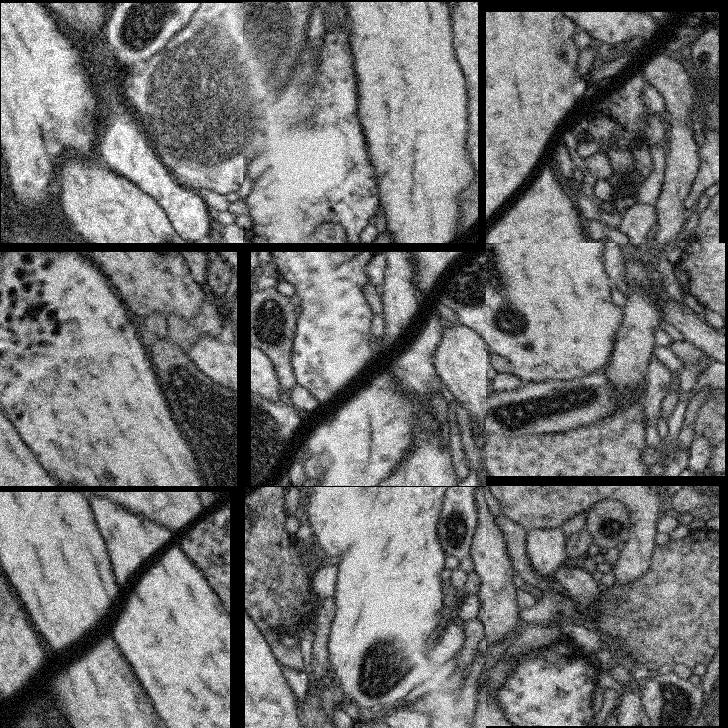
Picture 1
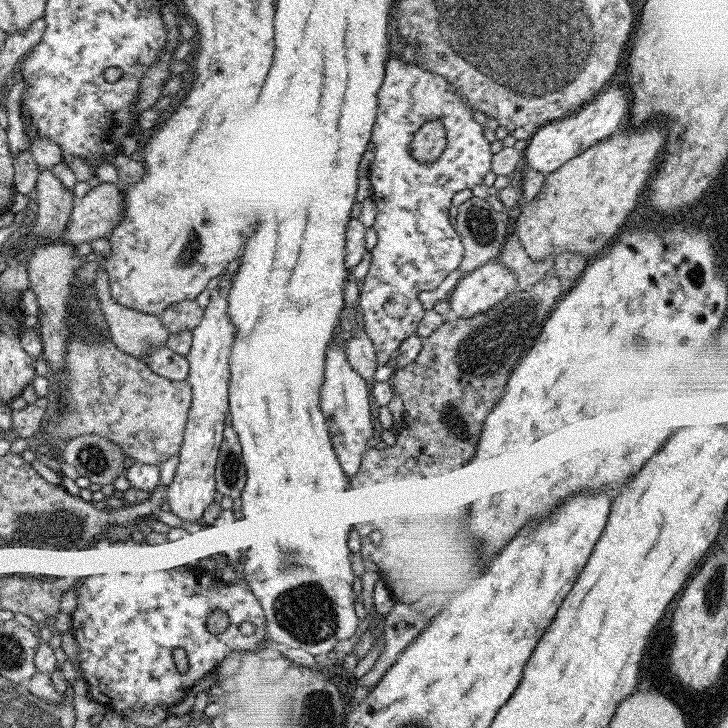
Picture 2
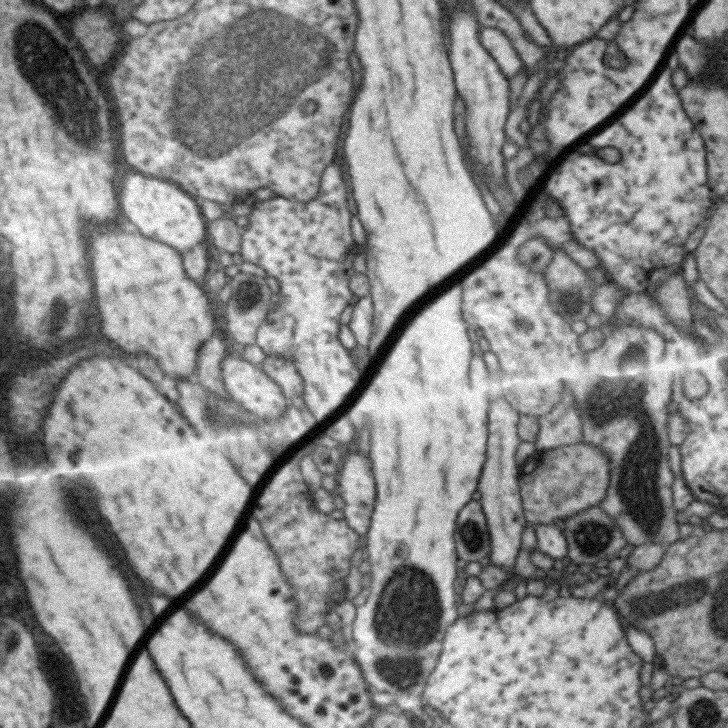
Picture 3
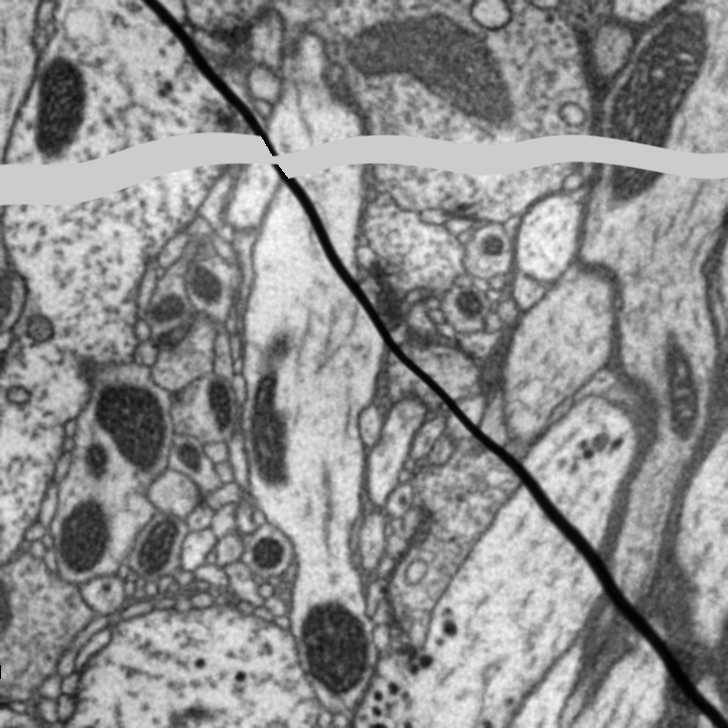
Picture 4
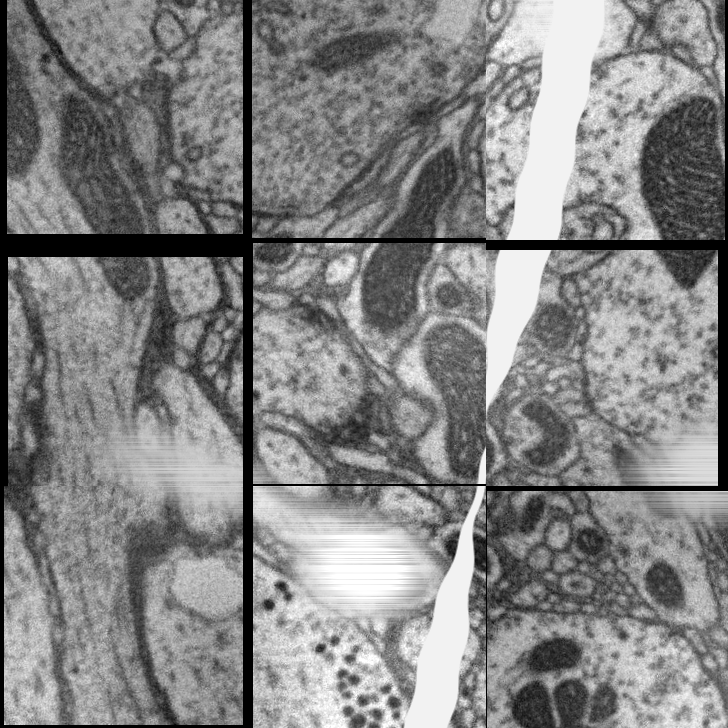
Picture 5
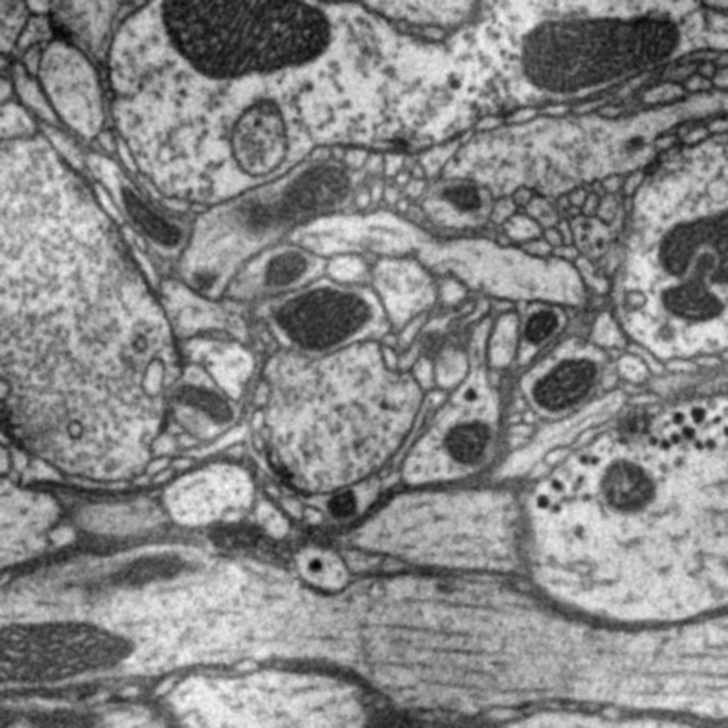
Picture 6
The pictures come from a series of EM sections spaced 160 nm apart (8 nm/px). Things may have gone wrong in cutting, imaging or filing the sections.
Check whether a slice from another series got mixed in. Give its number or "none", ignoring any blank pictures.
none

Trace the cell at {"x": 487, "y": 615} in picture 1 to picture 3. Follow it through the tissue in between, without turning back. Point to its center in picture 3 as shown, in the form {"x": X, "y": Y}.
{"x": 498, "y": 490}

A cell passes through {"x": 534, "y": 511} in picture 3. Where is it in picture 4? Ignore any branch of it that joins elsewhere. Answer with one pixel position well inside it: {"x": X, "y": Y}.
{"x": 173, "y": 493}

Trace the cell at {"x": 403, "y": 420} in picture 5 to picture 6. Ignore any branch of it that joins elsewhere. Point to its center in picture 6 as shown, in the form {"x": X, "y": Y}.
{"x": 406, "y": 288}

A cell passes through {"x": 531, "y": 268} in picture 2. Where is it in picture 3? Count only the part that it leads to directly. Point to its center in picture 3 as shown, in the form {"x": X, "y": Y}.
{"x": 208, "y": 376}

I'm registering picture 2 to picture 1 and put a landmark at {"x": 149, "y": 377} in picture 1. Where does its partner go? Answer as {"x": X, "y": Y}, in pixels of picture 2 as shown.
{"x": 572, "y": 291}

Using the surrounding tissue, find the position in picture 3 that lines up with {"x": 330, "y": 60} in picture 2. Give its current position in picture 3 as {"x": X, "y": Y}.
{"x": 404, "y": 132}

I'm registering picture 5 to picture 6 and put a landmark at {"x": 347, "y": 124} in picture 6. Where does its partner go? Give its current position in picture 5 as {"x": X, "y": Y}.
{"x": 605, "y": 320}

